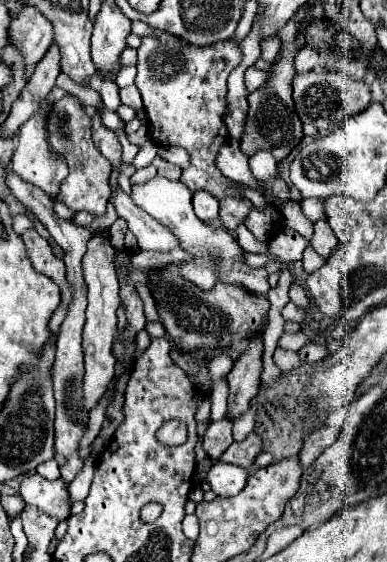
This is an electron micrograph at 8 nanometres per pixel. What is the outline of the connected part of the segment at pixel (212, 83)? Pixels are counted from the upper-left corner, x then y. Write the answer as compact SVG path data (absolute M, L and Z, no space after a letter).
M154 29L152 35L142 37L142 45L138 47L138 75L136 75L136 87L142 93L142 101L144 101L144 111L148 115L148 129L150 129L150 137L154 143L162 143L162 145L172 145L172 147L182 147L188 151L190 155L190 165L186 169L182 169L182 177L180 181L184 185L188 185L192 189L192 193L196 193L198 189L204 189L208 193L212 193L216 199L220 197L244 197L244 191L234 187L234 181L230 181L228 177L222 175L222 171L216 167L216 159L218 159L218 151L224 143L224 139L228 137L228 129L224 123L226 117L226 97L228 97L228 77L230 73L242 63L242 47L238 41L228 39L228 41L220 41L214 43L210 47L196 47L190 45L188 41L184 41L182 37L174 37L172 33Z

